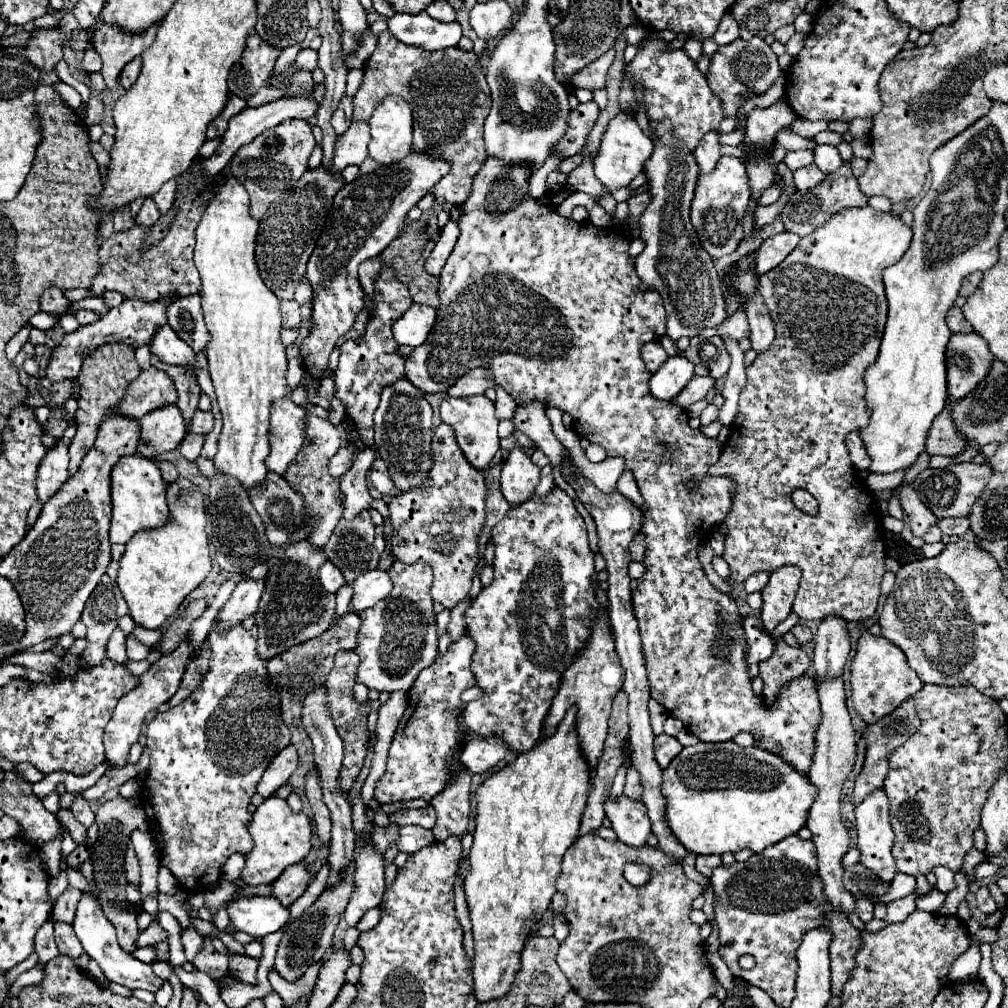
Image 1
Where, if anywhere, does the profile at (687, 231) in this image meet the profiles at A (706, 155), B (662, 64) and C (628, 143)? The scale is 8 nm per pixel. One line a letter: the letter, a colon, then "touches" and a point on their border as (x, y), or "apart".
A: touches (696, 162)
B: touches (673, 132)
C: touches (649, 156)

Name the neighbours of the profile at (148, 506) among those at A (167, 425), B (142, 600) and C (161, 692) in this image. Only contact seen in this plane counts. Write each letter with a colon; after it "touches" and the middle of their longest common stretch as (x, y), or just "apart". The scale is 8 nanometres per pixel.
A: touches (145, 457)
B: touches (160, 525)
C: apart

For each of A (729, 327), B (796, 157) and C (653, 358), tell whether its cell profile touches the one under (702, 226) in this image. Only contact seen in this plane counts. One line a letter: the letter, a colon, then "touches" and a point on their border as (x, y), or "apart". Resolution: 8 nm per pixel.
A: apart
B: apart
C: apart

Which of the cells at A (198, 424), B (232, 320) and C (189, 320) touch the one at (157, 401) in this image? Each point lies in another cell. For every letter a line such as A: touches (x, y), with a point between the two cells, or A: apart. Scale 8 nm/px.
A: apart
B: apart
C: apart

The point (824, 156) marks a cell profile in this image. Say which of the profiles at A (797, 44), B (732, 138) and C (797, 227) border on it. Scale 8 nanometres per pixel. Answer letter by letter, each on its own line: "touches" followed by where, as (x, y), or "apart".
A: apart
B: apart
C: touches (836, 169)

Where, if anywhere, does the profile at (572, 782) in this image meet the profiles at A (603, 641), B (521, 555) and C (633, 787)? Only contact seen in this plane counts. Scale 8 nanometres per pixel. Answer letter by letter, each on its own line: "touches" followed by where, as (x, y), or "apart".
A: touches (576, 734)
B: touches (532, 747)
C: apart

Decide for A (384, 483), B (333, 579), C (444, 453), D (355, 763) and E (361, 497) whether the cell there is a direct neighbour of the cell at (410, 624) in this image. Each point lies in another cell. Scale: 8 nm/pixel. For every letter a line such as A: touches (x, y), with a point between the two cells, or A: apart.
A: apart
B: apart
C: touches (429, 567)
D: touches (357, 666)
E: apart

